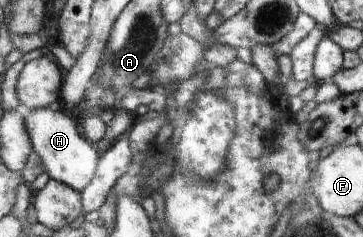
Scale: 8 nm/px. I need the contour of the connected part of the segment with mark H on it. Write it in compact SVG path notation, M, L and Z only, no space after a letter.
M59 105L29 112L26 122L30 126L34 149L45 163L51 178L65 182L83 193L97 177L102 153L92 146L92 141L86 137L81 124L76 123L72 116L68 116L62 109Z

